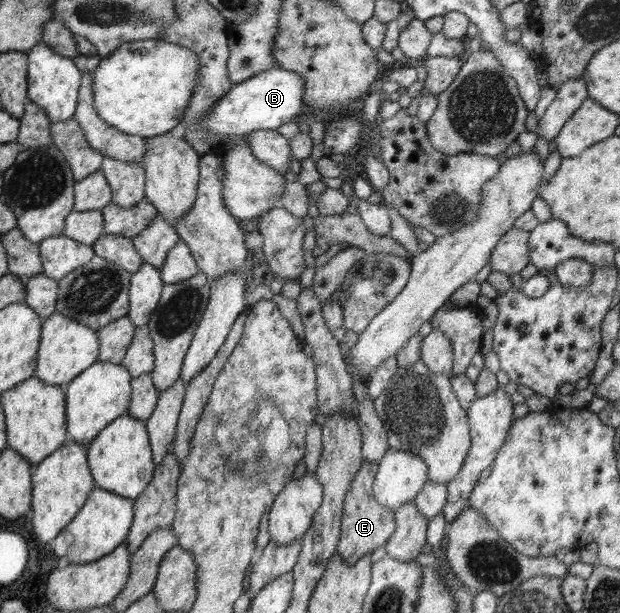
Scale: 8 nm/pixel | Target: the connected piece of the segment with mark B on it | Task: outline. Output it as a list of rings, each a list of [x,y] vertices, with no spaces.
[[[271,68],[234,87],[210,109],[202,121],[202,129],[218,135],[243,135],[255,130],[277,130],[303,114],[304,79],[294,71]]]

